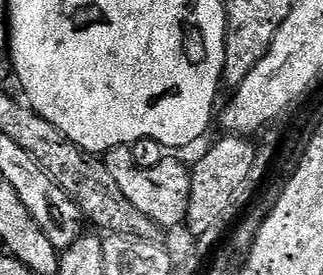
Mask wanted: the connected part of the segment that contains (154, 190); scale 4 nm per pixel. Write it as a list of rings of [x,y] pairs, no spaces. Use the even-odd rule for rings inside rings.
[[[129,146],[120,148],[112,148],[109,152],[104,153],[103,159],[107,170],[111,174],[111,178],[115,178],[115,182],[119,186],[119,190],[123,190],[124,196],[131,201],[131,206],[137,207],[143,214],[147,214],[147,218],[151,218],[151,222],[155,222],[158,229],[177,228],[186,223],[188,214],[189,191],[191,190],[190,169],[184,168],[177,160],[161,160],[158,164],[153,164],[150,168],[140,168],[137,160],[133,157],[134,149]]]

